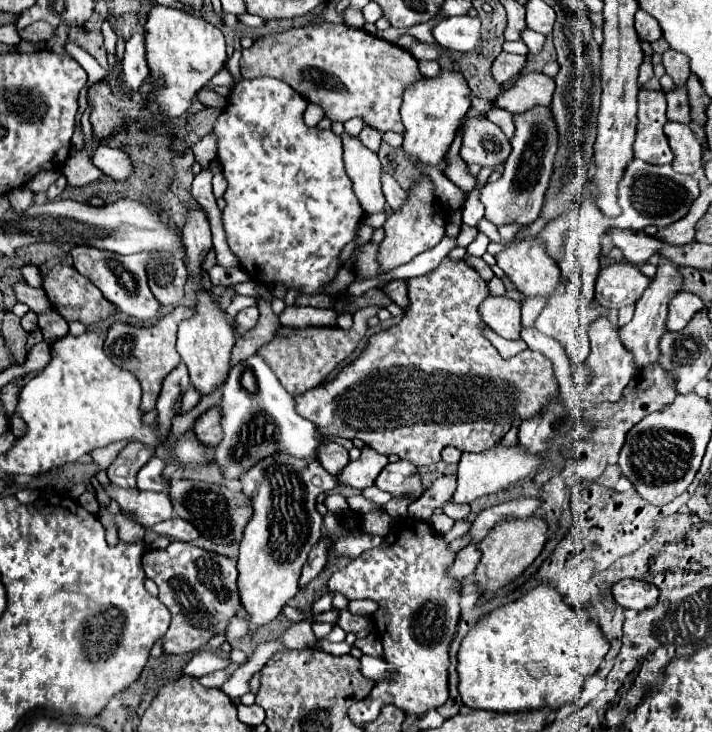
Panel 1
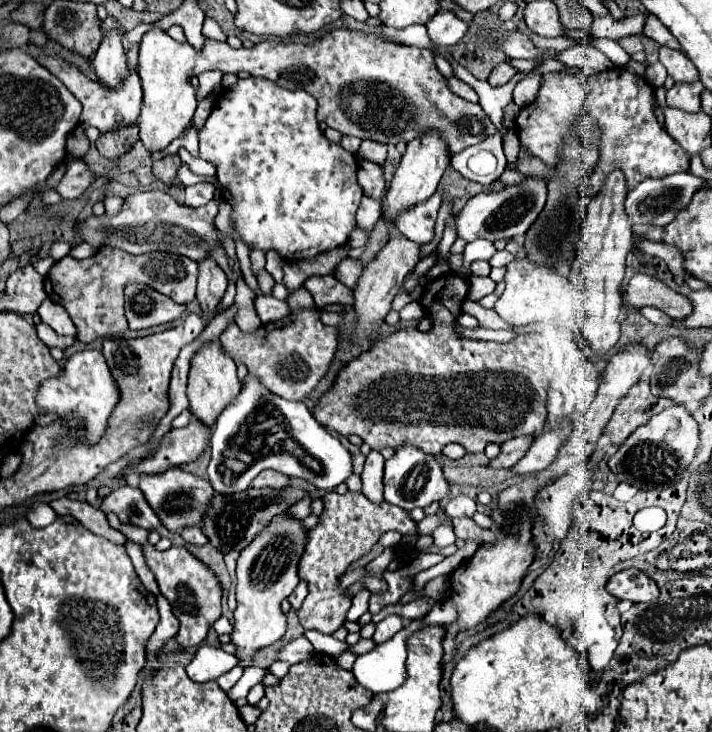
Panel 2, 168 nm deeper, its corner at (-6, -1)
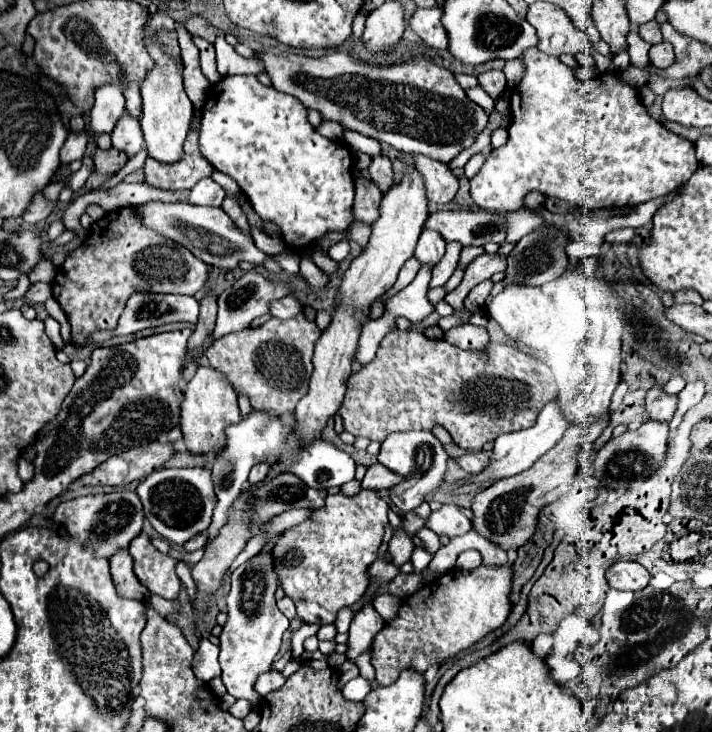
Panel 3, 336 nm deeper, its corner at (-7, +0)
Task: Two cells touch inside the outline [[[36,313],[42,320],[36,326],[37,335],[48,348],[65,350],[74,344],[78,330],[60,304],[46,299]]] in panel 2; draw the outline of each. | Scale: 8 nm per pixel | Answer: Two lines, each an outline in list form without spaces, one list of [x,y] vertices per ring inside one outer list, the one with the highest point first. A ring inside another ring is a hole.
[[[46,299],[36,312],[45,324],[49,324],[57,334],[76,337],[78,330],[68,312],[60,304]]]
[[[43,321],[37,324],[36,331],[41,341],[50,349],[59,348],[65,350],[67,347],[72,346],[76,341],[76,337],[57,334],[49,324],[45,324]]]

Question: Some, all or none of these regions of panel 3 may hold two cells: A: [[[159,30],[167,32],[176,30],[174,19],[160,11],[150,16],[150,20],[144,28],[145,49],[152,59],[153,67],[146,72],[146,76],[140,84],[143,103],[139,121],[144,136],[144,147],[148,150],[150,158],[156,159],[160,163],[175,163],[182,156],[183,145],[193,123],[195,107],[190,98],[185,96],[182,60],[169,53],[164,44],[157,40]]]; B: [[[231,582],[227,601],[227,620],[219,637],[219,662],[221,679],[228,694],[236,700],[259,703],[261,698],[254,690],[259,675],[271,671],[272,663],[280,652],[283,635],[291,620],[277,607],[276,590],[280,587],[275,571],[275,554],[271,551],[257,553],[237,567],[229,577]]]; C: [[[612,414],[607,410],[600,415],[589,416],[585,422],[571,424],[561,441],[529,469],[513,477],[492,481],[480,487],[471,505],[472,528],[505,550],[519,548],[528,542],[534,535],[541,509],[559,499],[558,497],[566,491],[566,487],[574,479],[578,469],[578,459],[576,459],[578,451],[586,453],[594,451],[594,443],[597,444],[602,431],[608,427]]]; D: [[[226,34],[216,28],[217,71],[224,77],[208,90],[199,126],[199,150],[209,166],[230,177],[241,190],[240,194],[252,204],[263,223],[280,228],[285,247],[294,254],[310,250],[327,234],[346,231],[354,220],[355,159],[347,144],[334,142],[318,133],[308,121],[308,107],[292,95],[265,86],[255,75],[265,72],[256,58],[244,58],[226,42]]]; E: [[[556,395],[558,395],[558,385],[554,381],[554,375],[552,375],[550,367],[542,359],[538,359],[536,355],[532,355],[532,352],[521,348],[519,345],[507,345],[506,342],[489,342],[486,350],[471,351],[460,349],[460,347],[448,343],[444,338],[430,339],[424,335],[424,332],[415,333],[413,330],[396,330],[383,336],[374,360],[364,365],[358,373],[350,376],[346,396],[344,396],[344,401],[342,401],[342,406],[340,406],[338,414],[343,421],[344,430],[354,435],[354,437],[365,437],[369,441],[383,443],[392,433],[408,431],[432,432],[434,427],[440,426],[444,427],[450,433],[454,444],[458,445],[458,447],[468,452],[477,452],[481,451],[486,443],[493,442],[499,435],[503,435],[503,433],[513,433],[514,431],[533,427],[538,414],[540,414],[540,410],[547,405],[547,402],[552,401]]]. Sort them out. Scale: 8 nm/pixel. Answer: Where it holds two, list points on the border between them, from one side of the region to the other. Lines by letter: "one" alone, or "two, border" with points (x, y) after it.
A: one
B: one
C: one
D: two, border (254, 76), (250, 73), (236, 73), (224, 77)
E: one

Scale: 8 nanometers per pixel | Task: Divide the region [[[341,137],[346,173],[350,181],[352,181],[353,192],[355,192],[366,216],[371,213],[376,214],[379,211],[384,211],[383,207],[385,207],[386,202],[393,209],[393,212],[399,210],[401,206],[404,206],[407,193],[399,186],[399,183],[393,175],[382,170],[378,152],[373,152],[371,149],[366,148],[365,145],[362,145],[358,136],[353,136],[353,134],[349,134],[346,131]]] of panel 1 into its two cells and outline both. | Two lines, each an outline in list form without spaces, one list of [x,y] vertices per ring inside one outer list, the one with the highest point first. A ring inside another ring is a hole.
[[[346,131],[341,137],[346,173],[364,213],[368,216],[384,211],[386,200],[380,181],[382,168],[378,152],[366,148],[358,136]]]
[[[382,170],[380,175],[380,181],[382,183],[382,191],[385,196],[385,200],[388,205],[394,211],[399,210],[401,206],[404,206],[407,199],[407,193],[399,186],[393,175],[387,173],[387,171]]]

